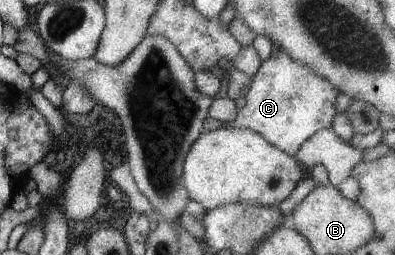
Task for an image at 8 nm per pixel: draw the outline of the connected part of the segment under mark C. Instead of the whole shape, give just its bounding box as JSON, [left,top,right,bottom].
[229,47,339,156]

